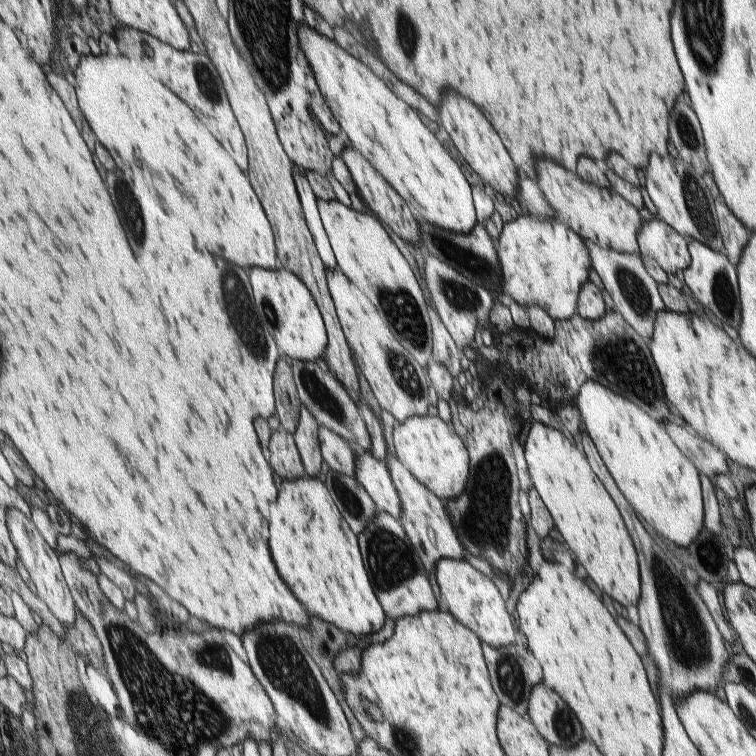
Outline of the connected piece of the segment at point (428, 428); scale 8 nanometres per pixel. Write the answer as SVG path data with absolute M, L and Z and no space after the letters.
M410 416L404 422L397 422L392 434L397 458L436 498L454 500L464 492L470 474L469 454L449 422L439 416Z

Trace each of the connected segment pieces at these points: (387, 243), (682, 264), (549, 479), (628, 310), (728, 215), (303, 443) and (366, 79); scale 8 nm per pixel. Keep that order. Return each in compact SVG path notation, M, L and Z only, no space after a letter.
M317 199L317 207L332 250L334 251L338 268L374 304L374 308L378 309L378 314L380 314L382 320L387 321L394 338L398 342L402 342L404 348L427 371L429 362L433 360L433 336L432 330L430 330L430 318L428 318L430 307L428 307L426 300L424 300L422 288L420 288L420 284L418 284L418 280L416 280L416 276L414 276L408 260L402 256L402 252L392 242L392 238L388 236L388 232L384 230L384 226L378 222L378 218L374 218L370 212L356 212L356 210L352 210L352 207L344 206L343 203L336 199Z
M657 216L642 224L639 235L641 256L652 258L664 272L672 274L690 268L688 241Z
M531 420L527 438L522 438L524 458L534 486L550 510L556 528L578 562L602 592L622 606L638 606L641 595L639 560L632 537L614 500L601 480L590 470L584 452L553 427Z
M586 241L585 243L589 245L592 266L600 276L604 288L614 298L614 302L622 302L618 306L614 305L614 310L624 317L624 320L636 330L638 336L652 338L656 315L667 309L660 296L658 283L646 270L641 257L634 256L634 254L622 254L621 252L616 252L616 250L598 246L592 241Z
M719 197L715 202L718 220L720 222L720 232L725 246L724 253L738 266L740 262L740 254L744 252L742 248L748 242L748 228L728 210L722 197Z
M300 406L300 418L298 418L298 428L294 432L294 440L301 456L302 464L308 477L318 478L316 474L320 472L322 456L320 456L320 446L318 444L318 424L316 417L312 416L306 408Z
M306 23L298 30L302 52L305 52L306 60L310 62L310 68L314 72L314 78L318 88L326 100L328 108L334 118L339 122L342 130L346 132L352 146L362 153L362 156L377 169L386 180L398 191L402 192L402 198L410 203L414 214L418 213L430 224L458 234L470 234L474 226L478 224L474 194L472 194L472 182L468 182L466 172L462 170L462 160L446 148L446 140L436 138L436 127L426 120L426 115L418 108L411 108L394 88L390 88L390 80L382 80L366 60L359 60L354 52L347 52L338 44L338 40L331 40L330 36L322 35L318 28L311 28Z

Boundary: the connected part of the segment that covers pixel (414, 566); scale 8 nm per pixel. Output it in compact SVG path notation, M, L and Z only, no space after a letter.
M379 511L369 520L364 532L358 534L358 544L372 590L386 616L393 622L404 616L416 616L420 612L434 612L437 609L434 588L428 579L429 574L426 574L416 547L412 546L400 521L387 512Z

